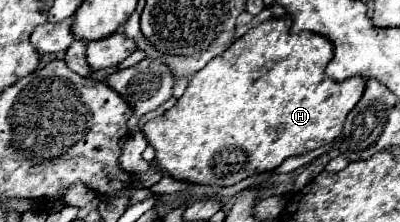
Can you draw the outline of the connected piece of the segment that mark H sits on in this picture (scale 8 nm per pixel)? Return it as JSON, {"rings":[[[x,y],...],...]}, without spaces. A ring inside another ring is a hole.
{"rings":[[[269,19],[251,27],[223,55],[211,59],[193,75],[179,101],[161,117],[145,123],[143,133],[155,149],[157,167],[169,171],[173,179],[235,185],[253,173],[277,169],[285,159],[311,153],[333,143],[343,131],[347,113],[357,105],[365,87],[341,87],[325,75],[325,67],[333,57],[333,43],[319,33],[301,31],[293,35],[285,19]]]}

